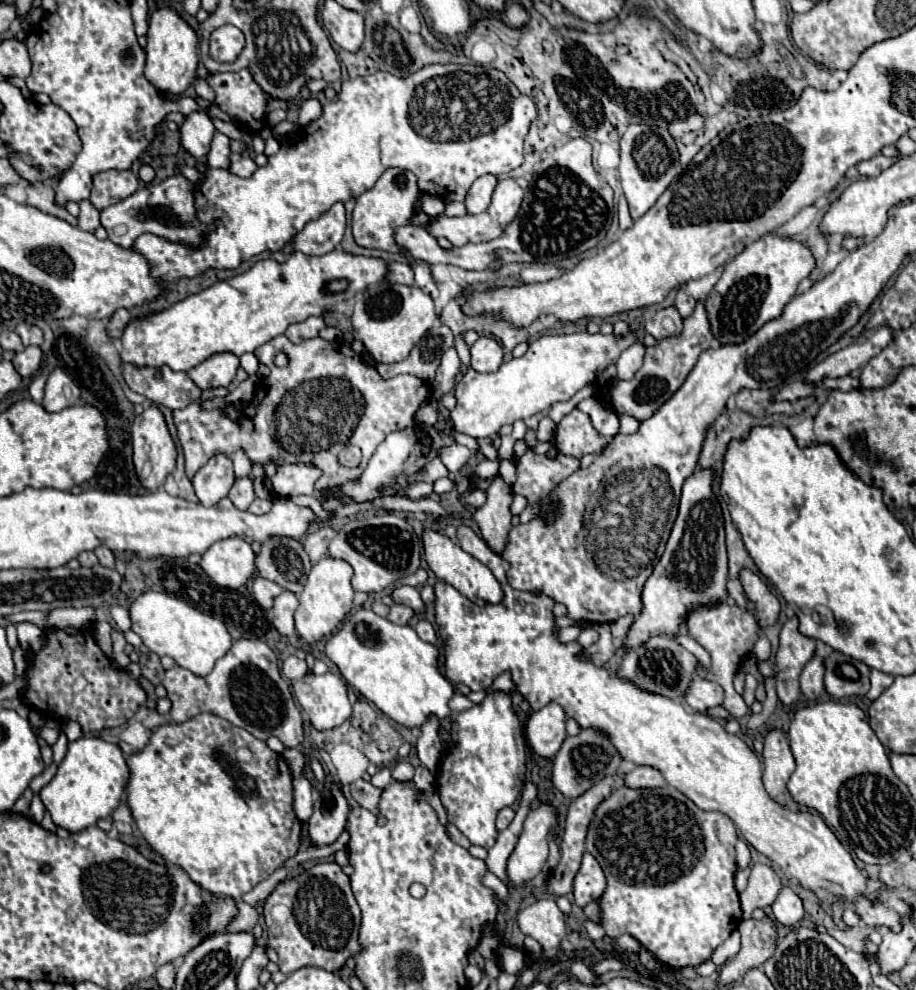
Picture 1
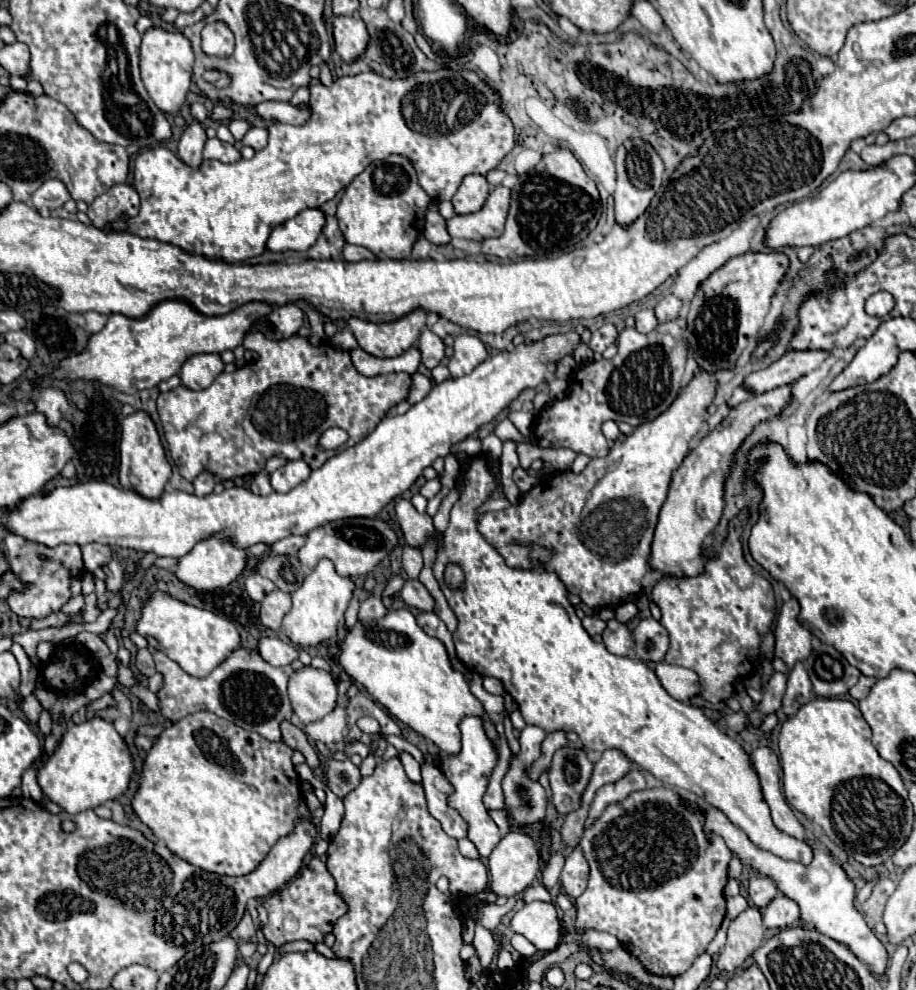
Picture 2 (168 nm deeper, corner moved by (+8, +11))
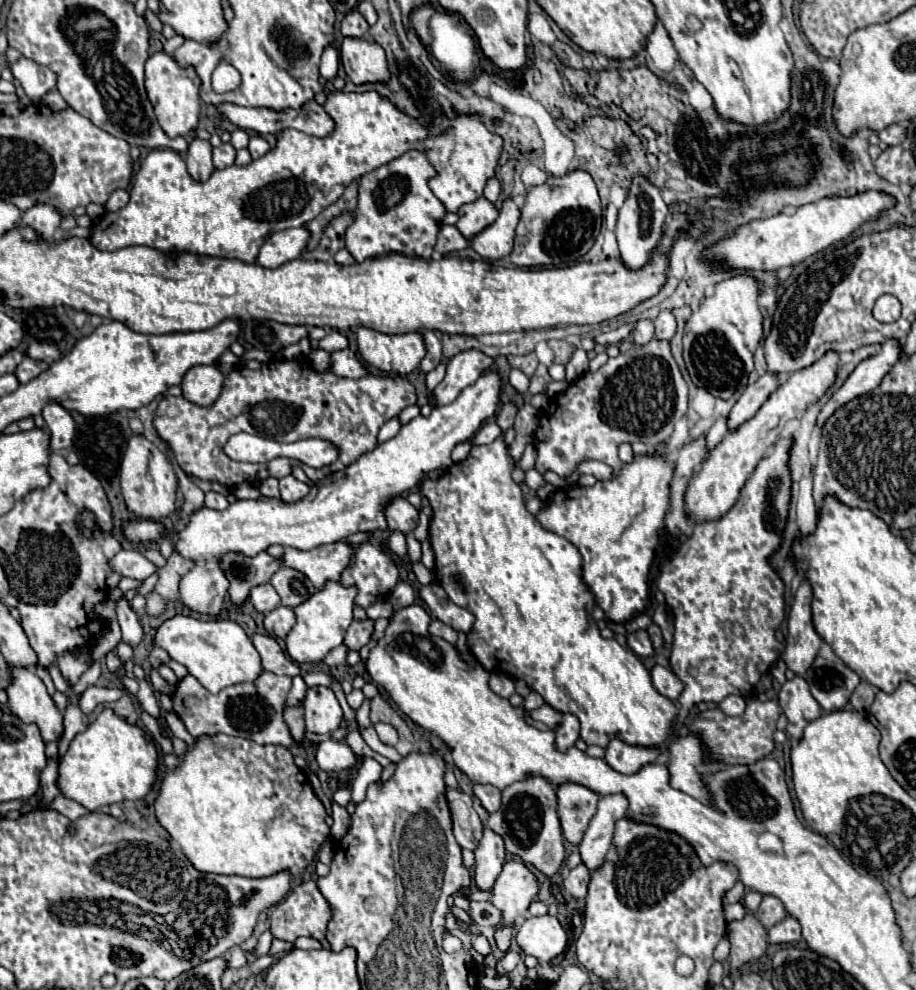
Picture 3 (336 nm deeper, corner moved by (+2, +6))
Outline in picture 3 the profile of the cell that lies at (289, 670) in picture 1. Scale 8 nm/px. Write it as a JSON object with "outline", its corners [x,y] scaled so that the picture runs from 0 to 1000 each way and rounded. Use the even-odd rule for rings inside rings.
{"outline":[[[278,640],[276,644],[276,653],[281,655],[285,667],[287,667],[287,675],[291,679],[300,679],[300,681],[311,681],[311,683],[326,683],[326,673],[307,657],[307,653],[302,651],[300,644],[291,642],[291,640]]]}

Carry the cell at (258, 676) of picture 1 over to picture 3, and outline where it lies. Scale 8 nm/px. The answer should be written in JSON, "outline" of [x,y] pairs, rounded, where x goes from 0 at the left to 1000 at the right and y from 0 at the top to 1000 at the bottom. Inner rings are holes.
{"outline":[[[287,679],[285,685],[281,685],[281,689],[250,693],[235,703],[235,701],[228,701],[217,691],[215,685],[202,683],[193,691],[193,697],[189,699],[189,717],[200,727],[206,741],[211,741],[213,745],[250,741],[250,743],[276,747],[281,752],[305,752],[313,756],[320,749],[316,735],[309,729],[311,705],[316,697],[318,697],[316,683],[302,683],[302,681]]]}

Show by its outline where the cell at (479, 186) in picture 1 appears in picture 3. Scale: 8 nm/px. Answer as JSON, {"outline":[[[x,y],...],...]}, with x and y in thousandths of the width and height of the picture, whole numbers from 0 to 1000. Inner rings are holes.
{"outline":[[[523,200],[521,204],[514,204],[512,208],[505,208],[501,212],[501,224],[497,228],[510,242],[514,242],[519,236],[529,232],[534,226],[538,226],[543,216],[545,214],[536,204],[529,204],[529,200]]]}

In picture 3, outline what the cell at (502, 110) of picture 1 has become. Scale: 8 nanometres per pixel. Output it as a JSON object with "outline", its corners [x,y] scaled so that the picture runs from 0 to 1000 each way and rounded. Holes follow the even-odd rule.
{"outline":[[[361,93],[353,107],[361,119],[366,121],[366,133],[357,139],[344,139],[335,135],[322,135],[322,131],[311,131],[302,141],[302,147],[294,152],[289,158],[276,162],[270,168],[250,168],[246,172],[235,172],[226,184],[213,184],[200,160],[180,149],[167,152],[156,164],[152,174],[147,176],[147,184],[143,190],[143,200],[139,208],[128,214],[115,214],[112,218],[99,224],[97,244],[108,253],[128,253],[136,248],[163,248],[182,259],[195,257],[215,257],[215,259],[233,259],[233,261],[259,261],[263,265],[278,265],[283,251],[287,244],[307,232],[324,230],[340,224],[350,216],[353,210],[364,206],[374,192],[396,176],[436,160],[444,152],[462,152],[468,164],[475,168],[477,178],[471,180],[468,188],[473,196],[484,204],[488,214],[497,214],[512,204],[519,204],[527,198],[527,190],[534,180],[540,178],[540,168],[547,156],[549,141],[529,131],[527,123],[516,117],[512,119],[475,119],[473,127],[457,127],[449,119],[442,119],[429,103],[416,99],[412,93]]]}

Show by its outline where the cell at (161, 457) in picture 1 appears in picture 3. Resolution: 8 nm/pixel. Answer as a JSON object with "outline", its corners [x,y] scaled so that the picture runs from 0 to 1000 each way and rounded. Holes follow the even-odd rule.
{"outline":[[[145,440],[132,469],[132,497],[143,519],[150,523],[182,523],[191,517],[193,481],[182,461],[158,440]]]}

